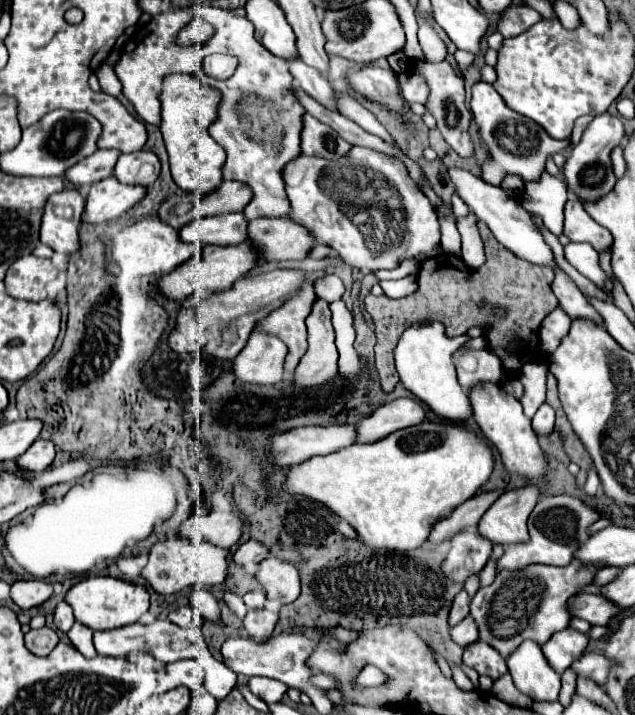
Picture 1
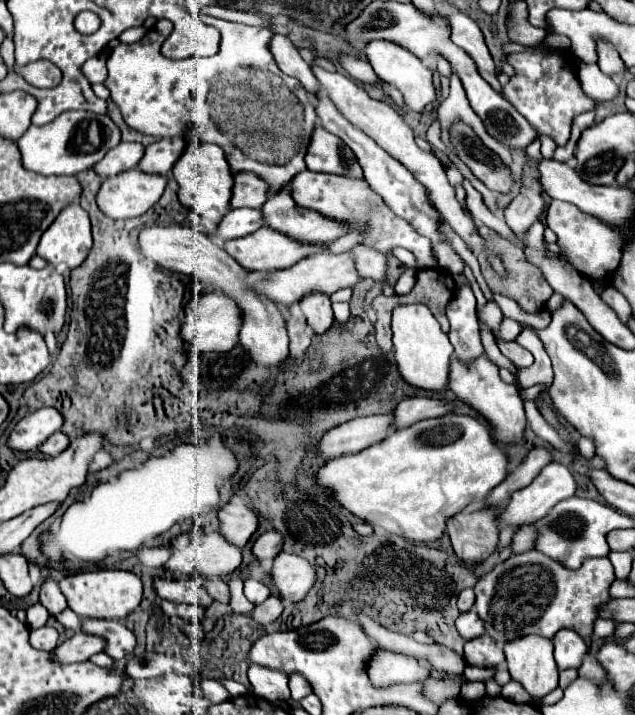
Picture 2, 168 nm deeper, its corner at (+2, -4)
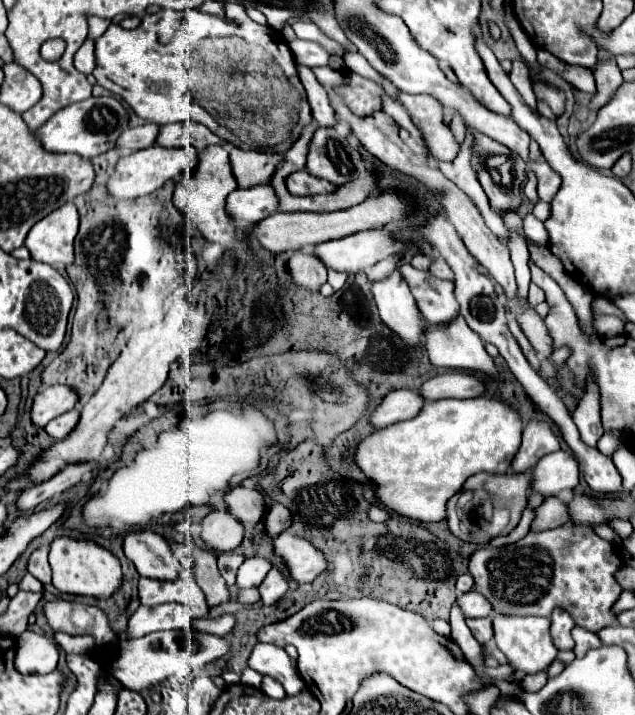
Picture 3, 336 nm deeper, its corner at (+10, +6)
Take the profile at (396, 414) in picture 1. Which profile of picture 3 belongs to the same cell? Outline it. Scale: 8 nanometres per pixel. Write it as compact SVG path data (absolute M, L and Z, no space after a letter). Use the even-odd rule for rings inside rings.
M451 371L445 375L437 375L423 383L421 395L425 399L471 399L479 397L485 391L485 383L469 371Z

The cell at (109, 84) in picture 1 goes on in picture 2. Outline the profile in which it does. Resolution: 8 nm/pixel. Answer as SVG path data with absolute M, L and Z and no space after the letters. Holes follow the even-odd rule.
M97 55L89 59L83 65L83 75L89 79L89 83L103 83L107 79L107 67L105 67L105 55Z

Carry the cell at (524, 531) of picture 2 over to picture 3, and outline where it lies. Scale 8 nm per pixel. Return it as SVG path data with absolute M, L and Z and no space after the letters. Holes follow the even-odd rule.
M557 495L547 497L545 503L541 507L537 507L537 519L533 521L531 529L533 531L545 531L545 529L565 525L569 521L569 513L567 513L565 505L567 503Z

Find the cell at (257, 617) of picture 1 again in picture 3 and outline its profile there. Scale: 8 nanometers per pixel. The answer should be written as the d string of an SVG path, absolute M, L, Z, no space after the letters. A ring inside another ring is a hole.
M273 567L273 569L267 573L267 577L265 577L265 581L261 583L261 587L259 587L263 605L273 605L273 603L277 603L277 601L287 593L287 589L289 589L287 577L285 577L277 567Z

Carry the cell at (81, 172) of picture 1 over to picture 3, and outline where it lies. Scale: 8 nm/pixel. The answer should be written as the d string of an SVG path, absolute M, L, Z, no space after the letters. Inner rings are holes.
M155 123L129 127L129 129L125 129L125 133L121 133L117 147L125 153L145 149L157 141L157 133L159 133L159 125L155 125Z

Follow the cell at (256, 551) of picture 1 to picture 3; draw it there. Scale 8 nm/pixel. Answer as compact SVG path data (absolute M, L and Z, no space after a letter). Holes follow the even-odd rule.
M275 503L269 513L267 513L267 521L265 521L265 529L269 533L269 537L277 537L279 533L283 533L285 529L291 527L291 511L281 505L281 503Z

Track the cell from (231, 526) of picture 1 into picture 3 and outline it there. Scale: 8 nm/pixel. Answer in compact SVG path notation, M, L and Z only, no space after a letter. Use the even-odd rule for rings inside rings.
M235 487L225 495L225 503L245 525L259 523L265 513L265 499L257 487Z

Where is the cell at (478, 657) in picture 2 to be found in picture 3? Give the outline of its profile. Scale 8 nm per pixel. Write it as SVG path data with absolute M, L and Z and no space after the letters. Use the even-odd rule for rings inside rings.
M477 617L477 619L467 619L467 627L471 629L473 637L481 643L487 645L493 639L493 627L491 627L491 617Z

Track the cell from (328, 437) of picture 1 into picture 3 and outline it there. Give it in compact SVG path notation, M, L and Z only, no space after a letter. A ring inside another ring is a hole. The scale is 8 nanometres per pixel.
M411 389L391 391L383 399L383 403L373 411L371 425L377 429L383 429L397 421L413 419L423 409L423 405L425 405L425 399L421 397L419 391L411 391Z

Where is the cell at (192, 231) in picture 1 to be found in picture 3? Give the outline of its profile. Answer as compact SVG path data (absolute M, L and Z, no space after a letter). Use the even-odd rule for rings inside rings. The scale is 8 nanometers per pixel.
M271 183L267 185L253 185L247 189L235 189L227 197L227 209L233 221L243 223L257 223L271 213L279 211L279 197Z

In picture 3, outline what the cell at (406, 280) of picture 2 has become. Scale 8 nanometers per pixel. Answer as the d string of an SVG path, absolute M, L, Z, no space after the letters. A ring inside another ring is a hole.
M405 263L399 267L401 275L409 283L409 289L421 309L421 315L429 323L449 323L459 315L457 301L453 295L453 283L437 279L429 271L419 271L413 265Z

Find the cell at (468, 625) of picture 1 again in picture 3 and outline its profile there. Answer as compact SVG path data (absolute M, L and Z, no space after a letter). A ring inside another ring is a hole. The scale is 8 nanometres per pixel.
M475 589L459 595L459 605L461 605L465 617L489 617L493 613L491 603L485 599L485 595L481 595Z

